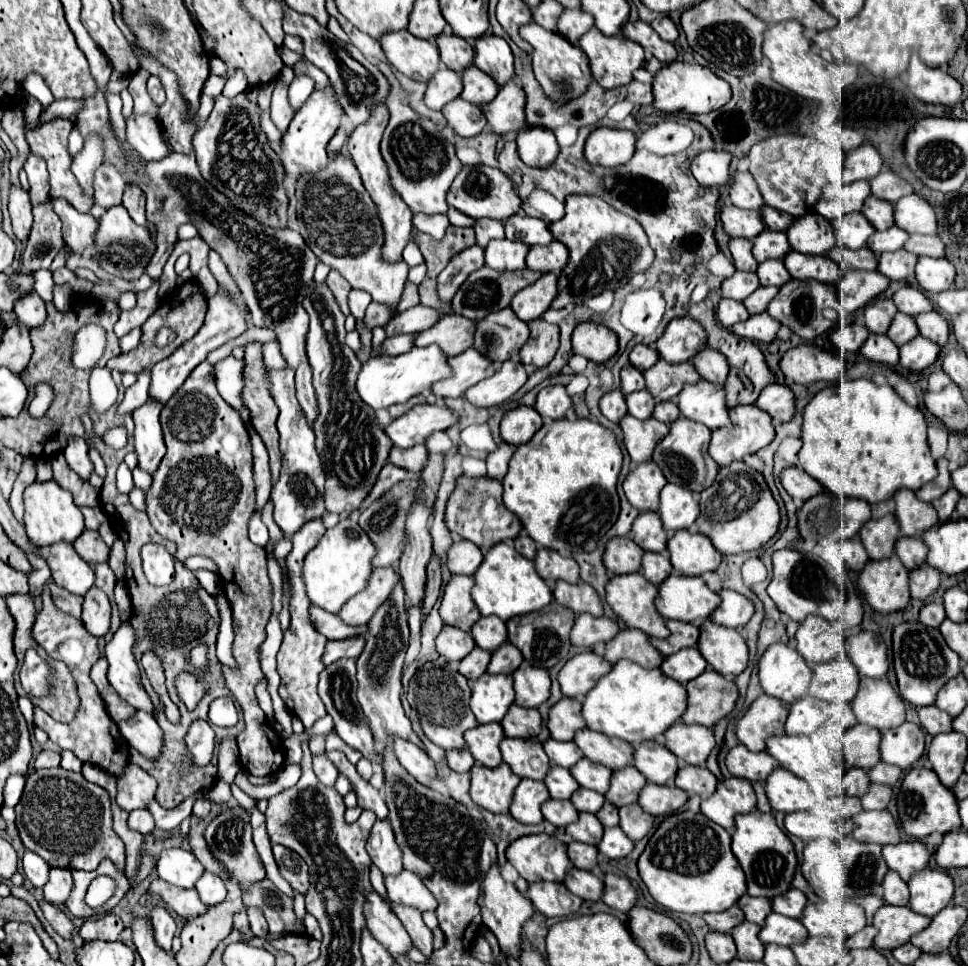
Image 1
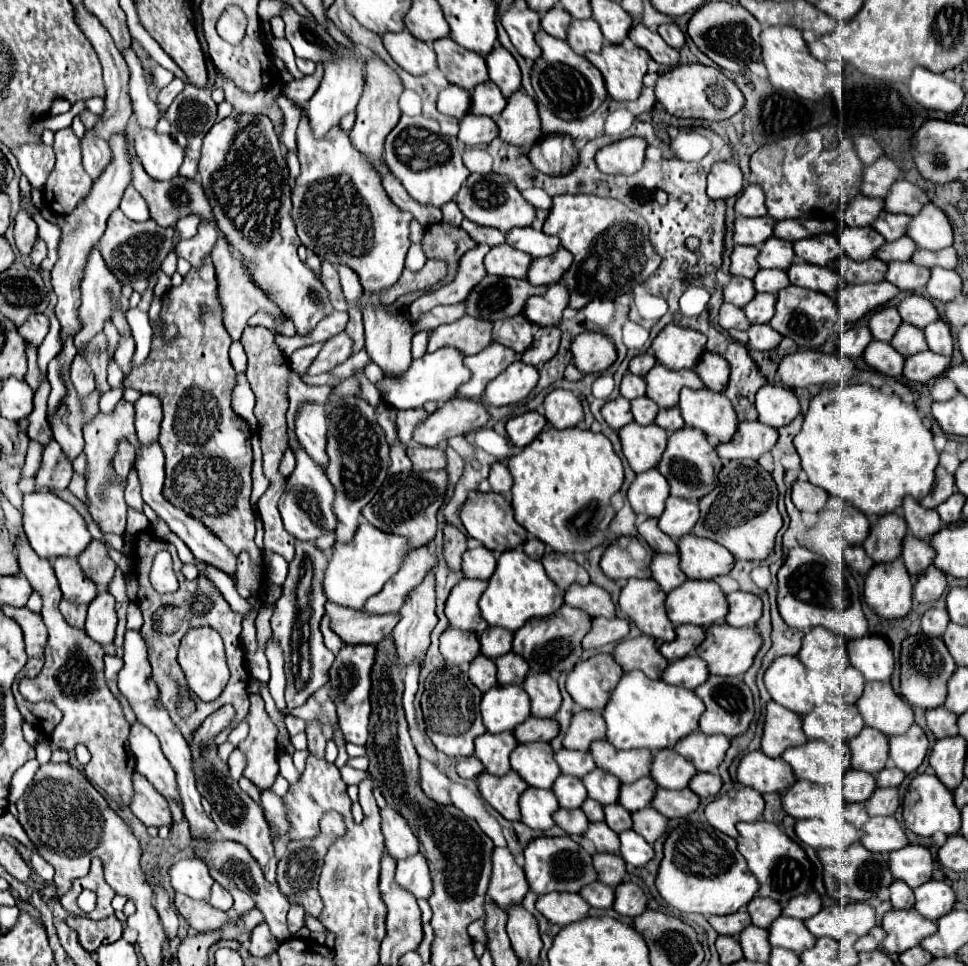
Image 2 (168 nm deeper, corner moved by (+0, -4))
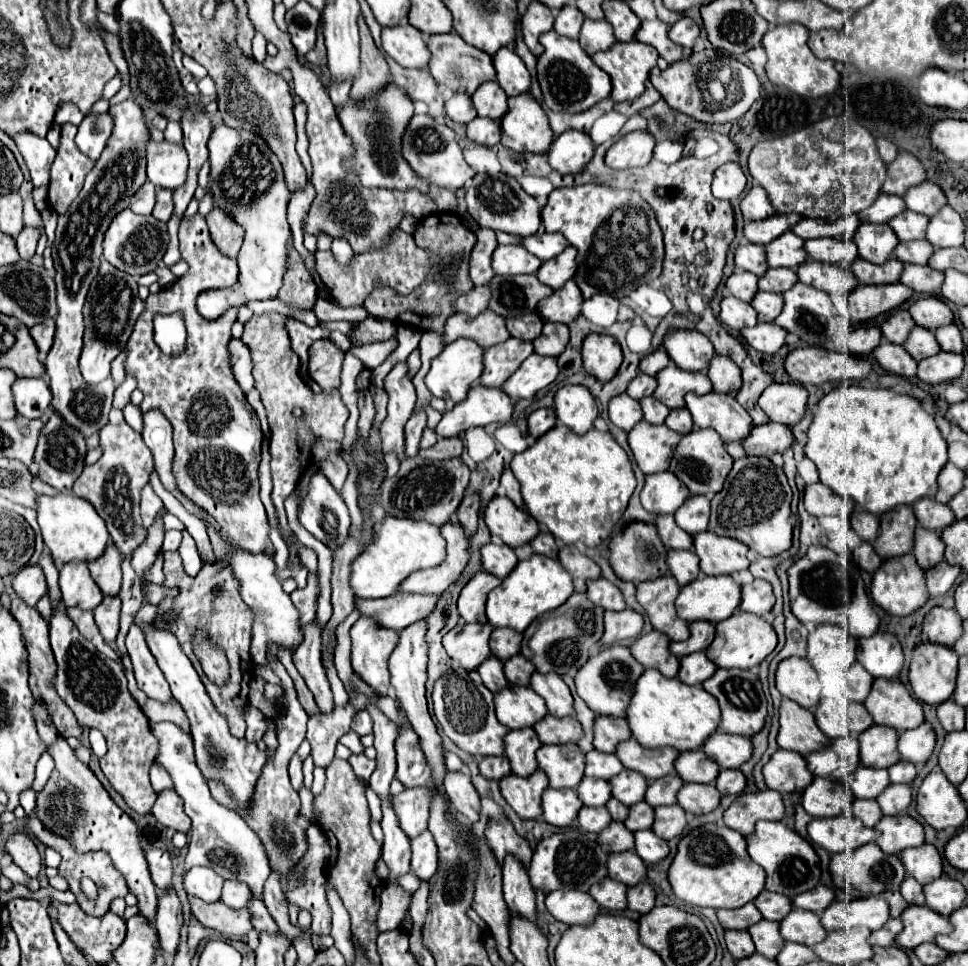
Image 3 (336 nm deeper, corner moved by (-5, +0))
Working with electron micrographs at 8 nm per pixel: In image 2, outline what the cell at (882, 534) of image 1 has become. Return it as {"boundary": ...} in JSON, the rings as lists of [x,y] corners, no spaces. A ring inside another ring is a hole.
{"boundary":[[[888,513],[882,515],[876,525],[870,527],[868,539],[862,543],[862,547],[874,559],[874,563],[888,563],[900,555],[904,535],[906,535],[904,517]]]}

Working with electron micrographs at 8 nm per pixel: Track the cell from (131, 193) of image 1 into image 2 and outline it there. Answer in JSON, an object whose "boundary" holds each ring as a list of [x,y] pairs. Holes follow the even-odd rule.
{"boundary":[[[130,185],[122,197],[122,203],[120,203],[120,209],[122,213],[132,219],[132,221],[148,221],[150,215],[148,215],[148,205],[144,201],[144,197]]]}

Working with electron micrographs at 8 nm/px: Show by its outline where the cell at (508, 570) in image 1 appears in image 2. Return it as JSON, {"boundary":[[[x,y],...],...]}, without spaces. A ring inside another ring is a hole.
{"boundary":[[[510,549],[498,557],[496,571],[488,579],[488,587],[482,593],[478,607],[488,625],[516,631],[532,617],[546,617],[558,611],[562,603],[562,589],[558,589],[556,583],[546,575],[542,563],[530,559],[522,549]]]}

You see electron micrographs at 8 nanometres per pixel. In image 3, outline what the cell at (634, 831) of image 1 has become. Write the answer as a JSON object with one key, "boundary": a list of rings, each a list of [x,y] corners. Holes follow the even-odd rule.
{"boundary":[[[669,805],[669,807],[657,807],[655,809],[655,823],[653,831],[661,839],[669,841],[677,835],[681,835],[687,827],[687,817],[685,811],[679,805]]]}

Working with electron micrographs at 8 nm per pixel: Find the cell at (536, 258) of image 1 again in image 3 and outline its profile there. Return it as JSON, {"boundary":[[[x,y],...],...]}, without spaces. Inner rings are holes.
{"boundary":[[[569,245],[561,255],[545,261],[537,271],[537,277],[541,279],[541,283],[545,283],[553,289],[561,289],[565,285],[565,281],[569,281],[577,271],[575,255],[577,255],[577,249]]]}

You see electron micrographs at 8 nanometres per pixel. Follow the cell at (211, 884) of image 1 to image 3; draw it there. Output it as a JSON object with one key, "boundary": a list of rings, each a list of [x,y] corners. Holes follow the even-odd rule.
{"boundary":[[[225,881],[223,895],[221,895],[221,901],[225,905],[229,905],[231,909],[243,909],[249,905],[251,899],[253,899],[253,893],[249,891],[249,885],[241,881]]]}

